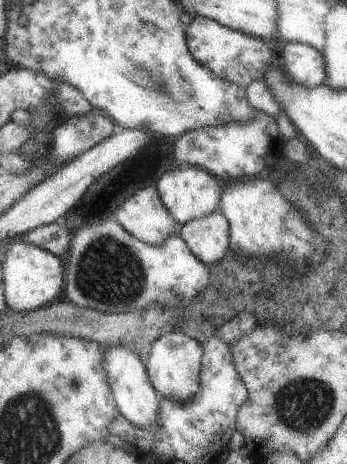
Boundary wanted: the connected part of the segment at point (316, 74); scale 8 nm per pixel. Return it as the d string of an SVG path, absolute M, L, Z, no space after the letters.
M287 42L287 44L284 44L282 52L280 52L280 62L282 60L284 60L283 70L289 81L294 81L297 85L302 85L306 88L312 88L324 82L325 60L317 48L299 42Z

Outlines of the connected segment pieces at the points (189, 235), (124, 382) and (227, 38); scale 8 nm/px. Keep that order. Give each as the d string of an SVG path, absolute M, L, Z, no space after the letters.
M219 209L184 223L177 234L205 265L218 262L228 252L229 222Z
M112 345L103 350L101 363L105 368L111 393L115 398L119 414L137 427L149 427L156 422L161 397L149 381L142 356L128 347Z
M193 16L186 30L186 44L196 62L206 66L218 78L246 88L254 80L261 80L272 60L270 44L258 37L222 26L215 20Z

